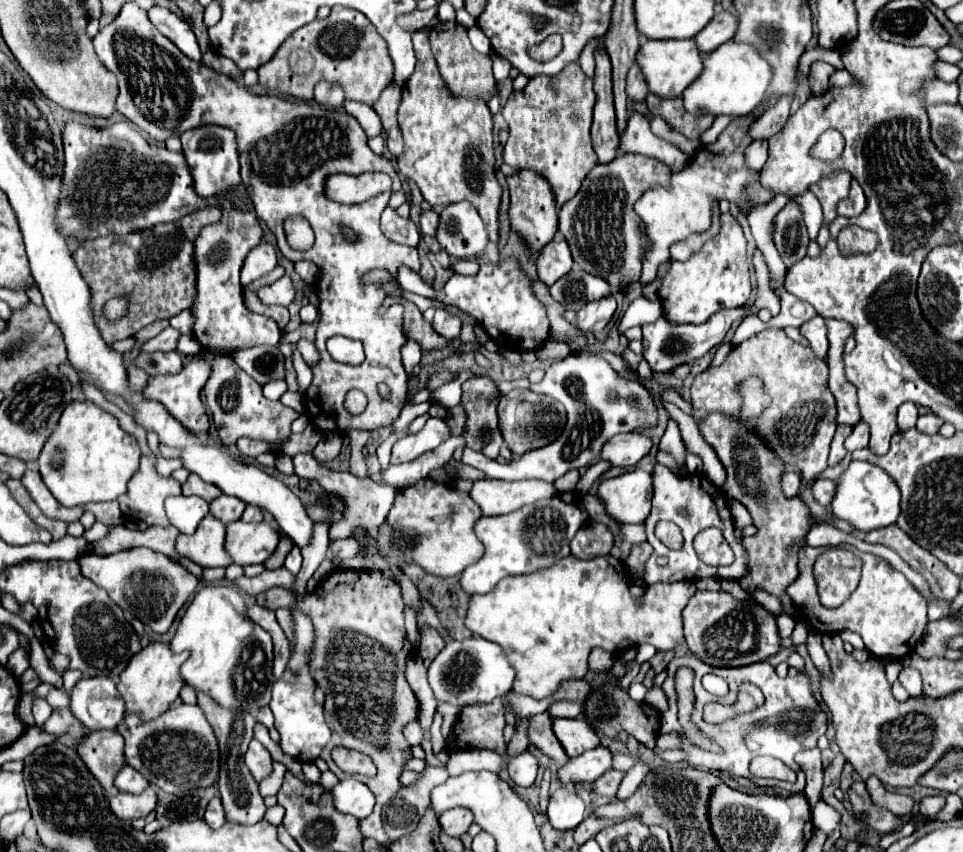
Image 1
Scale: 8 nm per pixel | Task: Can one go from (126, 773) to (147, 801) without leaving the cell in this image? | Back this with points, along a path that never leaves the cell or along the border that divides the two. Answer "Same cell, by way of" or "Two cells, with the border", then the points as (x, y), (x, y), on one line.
Two cells, with the border (115, 791), (124, 791), (127, 793), (139, 794), (142, 793), (148, 786), (150, 786)

